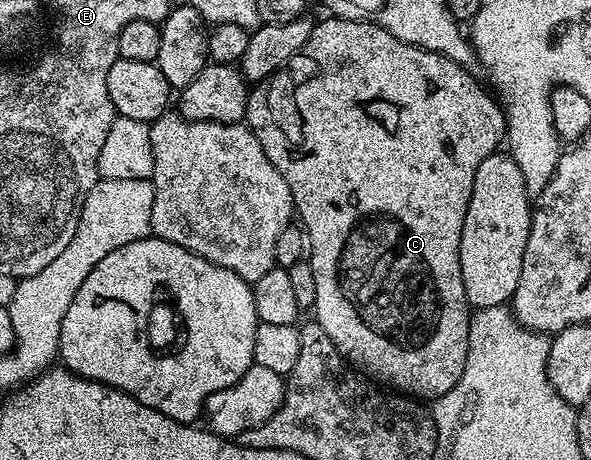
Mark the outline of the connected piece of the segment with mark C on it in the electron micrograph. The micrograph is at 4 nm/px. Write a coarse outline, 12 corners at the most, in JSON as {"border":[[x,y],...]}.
{"border":[[327,16],[247,95],[314,321],[416,400],[465,372],[504,107]]}

